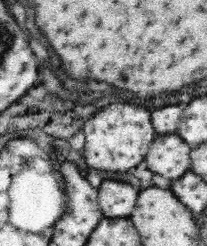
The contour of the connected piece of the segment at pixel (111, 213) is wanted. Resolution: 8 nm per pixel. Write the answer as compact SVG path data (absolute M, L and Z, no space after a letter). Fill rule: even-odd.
M103 179L98 189L99 205L105 217L129 217L139 195L133 185L117 179Z

